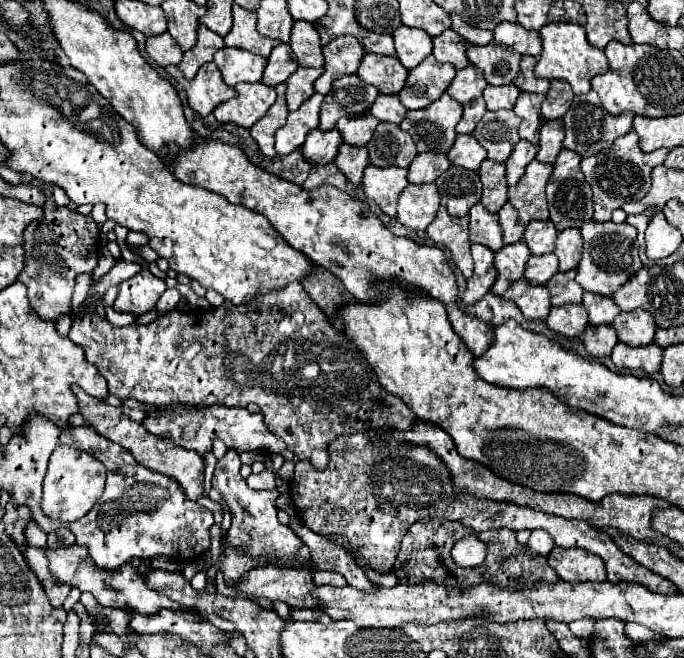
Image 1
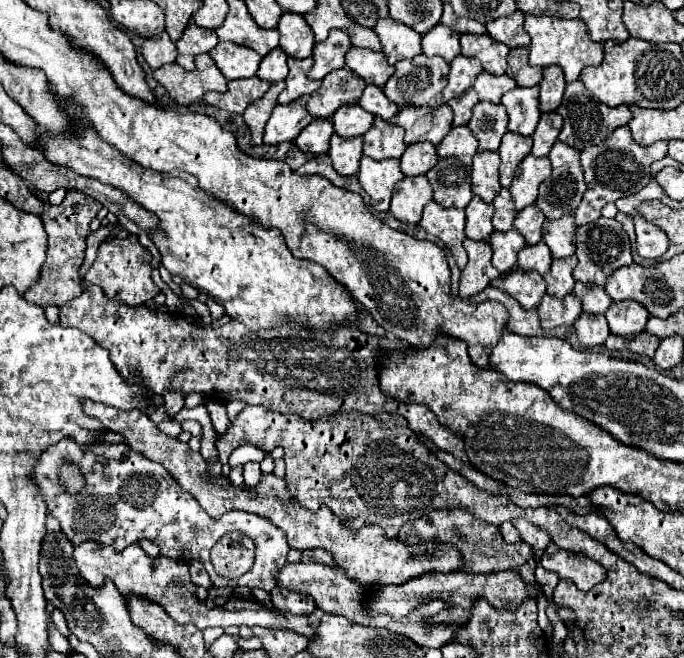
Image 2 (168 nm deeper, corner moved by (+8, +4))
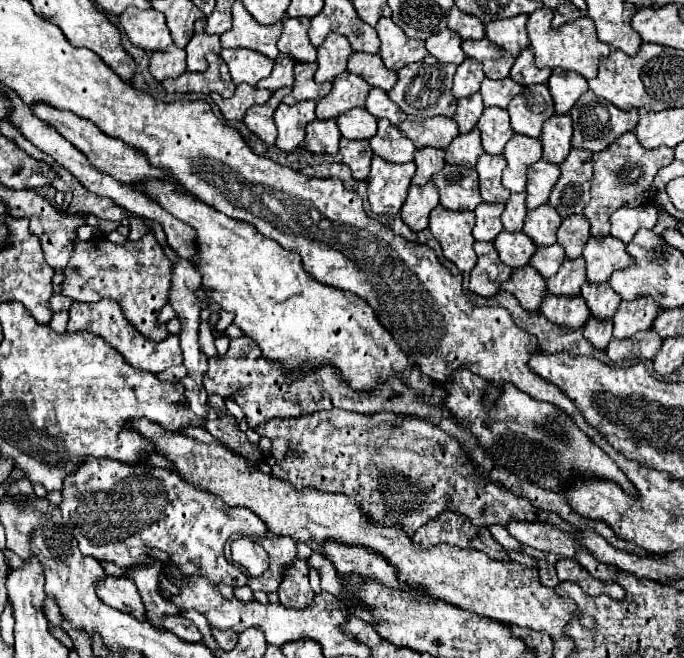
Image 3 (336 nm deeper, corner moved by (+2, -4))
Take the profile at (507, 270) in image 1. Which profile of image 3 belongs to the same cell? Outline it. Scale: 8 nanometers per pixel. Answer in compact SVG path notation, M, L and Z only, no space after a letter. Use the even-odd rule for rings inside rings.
M502 231L496 241L494 241L498 253L500 253L500 259L510 265L512 269L516 267L524 267L528 265L530 257L536 253L536 245L532 243L532 239L522 233L522 231L516 231L516 233L510 233L510 231Z

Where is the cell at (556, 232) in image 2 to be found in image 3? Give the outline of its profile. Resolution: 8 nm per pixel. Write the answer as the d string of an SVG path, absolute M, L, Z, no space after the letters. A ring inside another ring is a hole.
M568 215L558 227L558 243L566 249L566 257L576 259L582 255L584 245L590 239L590 223L584 215Z

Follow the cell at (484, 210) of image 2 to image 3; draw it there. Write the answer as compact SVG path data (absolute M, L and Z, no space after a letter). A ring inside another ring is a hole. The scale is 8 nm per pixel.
M480 203L476 207L476 225L472 229L472 235L476 241L494 241L498 233L504 229L500 215L504 211L504 205L494 203Z

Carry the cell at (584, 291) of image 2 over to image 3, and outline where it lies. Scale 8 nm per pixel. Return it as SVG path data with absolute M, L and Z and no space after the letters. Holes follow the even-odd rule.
M584 283L582 297L586 299L592 315L598 319L610 319L622 301L608 283Z

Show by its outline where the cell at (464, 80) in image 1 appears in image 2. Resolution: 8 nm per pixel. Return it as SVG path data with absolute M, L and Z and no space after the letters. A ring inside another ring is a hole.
M458 55L450 63L450 75L448 75L448 85L444 89L444 101L450 101L452 97L458 97L464 91L468 91L480 73L482 73L482 65L478 63L478 59Z

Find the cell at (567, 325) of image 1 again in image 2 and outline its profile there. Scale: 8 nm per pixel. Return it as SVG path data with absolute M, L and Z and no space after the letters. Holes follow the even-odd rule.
M544 295L542 303L538 305L538 315L544 329L552 329L558 325L572 327L580 313L582 309L578 297L574 295L566 295L564 299L554 299L552 295Z

